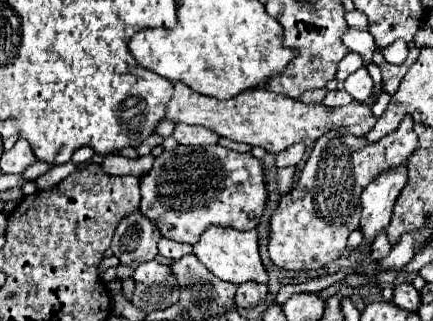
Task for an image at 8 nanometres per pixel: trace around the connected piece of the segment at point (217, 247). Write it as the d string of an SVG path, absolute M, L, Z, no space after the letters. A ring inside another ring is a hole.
M209 226L197 246L193 244L193 254L209 268L213 270L213 274L221 280L229 280L233 284L241 284L241 282L267 282L267 272L261 264L259 258L259 244L257 244L257 230L247 230L247 232L239 232L233 228L225 228L225 226Z

